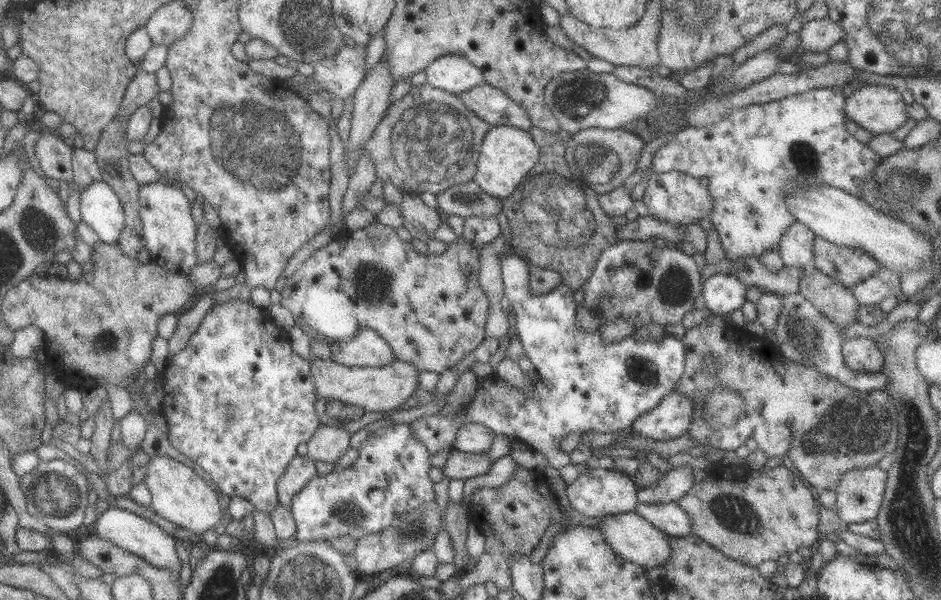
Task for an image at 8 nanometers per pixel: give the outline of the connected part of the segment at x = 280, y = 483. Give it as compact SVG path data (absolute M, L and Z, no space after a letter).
M295 455L285 467L283 474L276 482L276 497L278 503L289 509L293 496L304 484L317 475L314 462L306 455Z

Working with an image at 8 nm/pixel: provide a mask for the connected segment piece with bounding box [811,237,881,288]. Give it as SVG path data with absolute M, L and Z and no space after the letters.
M818 237L814 239L812 252L811 266L848 288L869 278L881 267L860 249L836 246Z

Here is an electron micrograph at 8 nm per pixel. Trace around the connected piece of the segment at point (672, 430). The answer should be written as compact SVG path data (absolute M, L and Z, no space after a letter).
M672 391L655 408L636 418L630 430L641 437L660 441L686 437L695 412L693 401L689 397Z

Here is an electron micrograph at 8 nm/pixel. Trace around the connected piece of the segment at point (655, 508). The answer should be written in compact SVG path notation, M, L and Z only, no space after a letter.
M677 502L638 503L634 511L648 520L658 531L670 537L689 536L693 533L689 515Z

